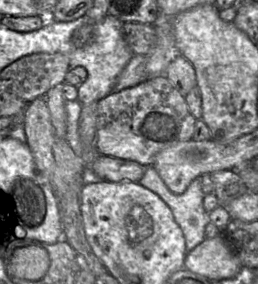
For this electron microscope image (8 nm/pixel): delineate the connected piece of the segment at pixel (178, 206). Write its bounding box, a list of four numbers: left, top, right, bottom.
[139,166,209,254]

